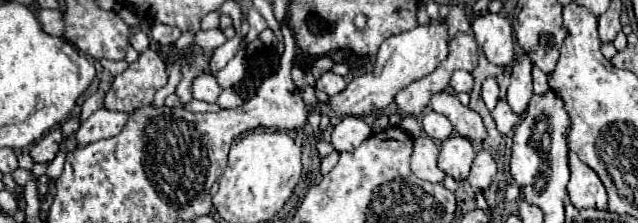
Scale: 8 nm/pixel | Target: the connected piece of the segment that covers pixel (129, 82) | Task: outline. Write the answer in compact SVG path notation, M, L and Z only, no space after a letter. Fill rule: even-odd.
M147 49L139 55L139 61L131 63L127 71L115 77L111 89L103 97L103 107L131 113L151 105L155 91L163 85L167 85L167 65L159 53Z

